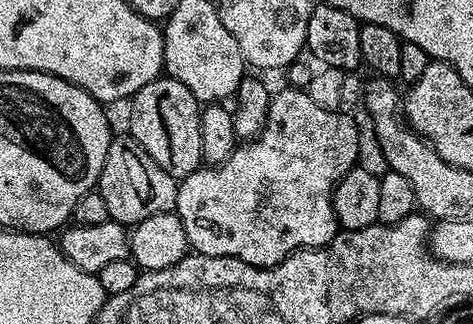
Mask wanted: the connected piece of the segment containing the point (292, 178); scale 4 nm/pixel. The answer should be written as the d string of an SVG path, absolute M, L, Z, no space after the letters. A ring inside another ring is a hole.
M277 89L273 93L266 124L254 140L241 141L237 145L236 151L221 166L204 164L199 170L190 172L190 176L179 179L174 213L182 220L182 228L186 228L186 240L195 253L215 258L237 258L251 266L277 266L279 262L289 258L295 250L318 250L320 247L328 245L338 232L332 191L335 190L337 182L342 180L342 176L346 176L346 172L350 172L357 165L356 157L360 154L360 130L351 122L352 118L347 113L327 110L322 105L316 104L309 96L307 89L287 89L280 91Z

